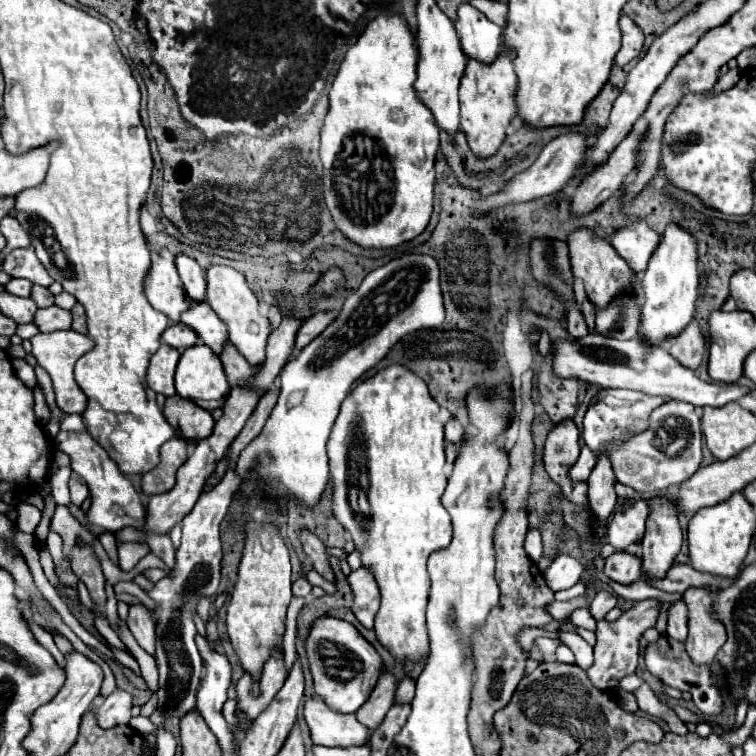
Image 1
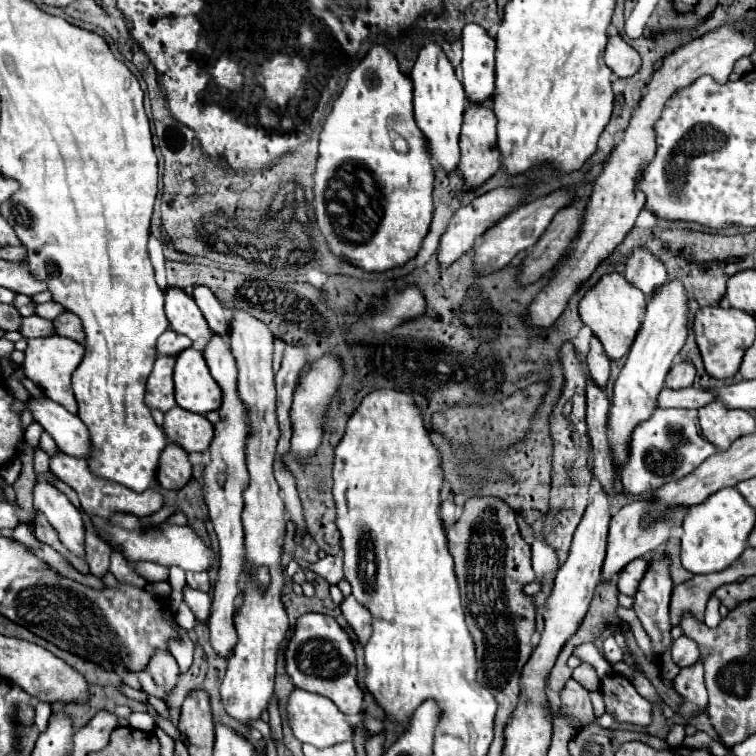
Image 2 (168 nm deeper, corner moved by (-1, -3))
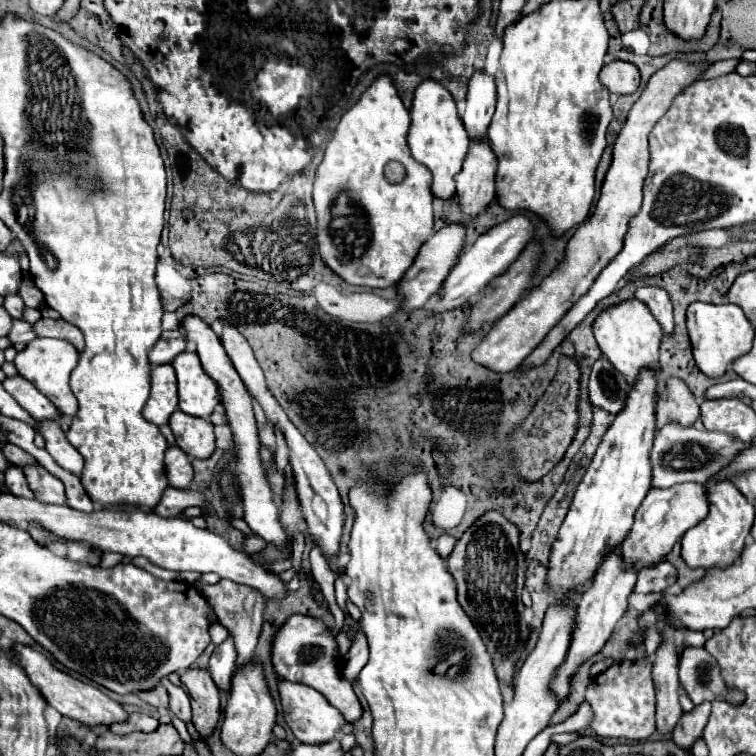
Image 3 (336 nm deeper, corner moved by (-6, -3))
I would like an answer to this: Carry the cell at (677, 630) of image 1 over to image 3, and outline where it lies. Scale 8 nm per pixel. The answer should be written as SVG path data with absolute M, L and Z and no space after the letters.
M684 647L680 655L680 685L686 689L694 705L716 697L724 697L730 703L744 701L740 691L724 685L716 659L712 659L712 655L708 655L702 647Z

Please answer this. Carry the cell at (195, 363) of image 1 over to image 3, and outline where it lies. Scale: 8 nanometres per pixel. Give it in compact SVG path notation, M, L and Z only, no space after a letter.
M184 351L174 361L174 371L178 377L178 397L180 409L194 417L210 417L220 405L220 391L204 367L196 353Z

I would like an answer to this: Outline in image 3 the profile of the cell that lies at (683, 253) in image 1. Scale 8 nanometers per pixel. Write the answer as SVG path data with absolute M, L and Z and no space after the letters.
M646 367L628 389L624 411L614 417L608 427L584 479L580 481L570 511L560 527L558 541L552 547L548 583L554 589L554 597L568 593L582 593L588 579L594 577L602 555L620 547L628 535L634 513L646 497L650 485L650 449L656 429L656 403L658 403L658 373Z

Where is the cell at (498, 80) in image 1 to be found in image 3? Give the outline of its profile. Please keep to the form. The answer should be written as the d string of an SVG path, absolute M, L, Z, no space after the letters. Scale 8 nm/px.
M472 139L462 171L456 175L456 195L468 215L478 215L496 199L494 177L498 159L486 139Z

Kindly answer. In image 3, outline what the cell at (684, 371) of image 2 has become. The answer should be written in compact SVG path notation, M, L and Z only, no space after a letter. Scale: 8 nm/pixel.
M670 377L656 405L656 419L658 419L656 429L660 429L662 423L668 423L668 419L678 419L678 423L694 425L698 417L700 417L700 409L692 389L682 379Z

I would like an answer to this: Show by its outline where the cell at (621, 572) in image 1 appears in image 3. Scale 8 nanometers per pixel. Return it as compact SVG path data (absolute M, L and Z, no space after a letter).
M668 561L650 565L638 571L638 581L634 593L664 593L676 581L676 569Z

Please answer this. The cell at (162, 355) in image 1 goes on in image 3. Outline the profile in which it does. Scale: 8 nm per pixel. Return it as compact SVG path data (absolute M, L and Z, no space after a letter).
M170 363L152 365L152 391L144 405L142 415L154 425L164 425L168 423L170 415L176 409L178 409L178 387L172 365Z

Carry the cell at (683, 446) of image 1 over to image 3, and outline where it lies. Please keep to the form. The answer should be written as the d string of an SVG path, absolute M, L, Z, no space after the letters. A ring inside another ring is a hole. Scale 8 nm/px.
M670 421L656 433L654 447L650 453L652 485L672 487L686 481L704 483L706 479L716 475L726 463L730 463L732 455L740 453L744 447L748 447L748 443L740 443L738 439L732 439L730 435L724 435L720 431L698 431L696 427L684 427L676 421ZM678 461L682 461L682 467L678 465Z

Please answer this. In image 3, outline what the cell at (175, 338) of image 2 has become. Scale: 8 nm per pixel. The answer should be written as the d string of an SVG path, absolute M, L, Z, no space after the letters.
M164 331L158 339L158 343L150 351L152 363L172 363L176 355L186 351L186 339L180 331Z

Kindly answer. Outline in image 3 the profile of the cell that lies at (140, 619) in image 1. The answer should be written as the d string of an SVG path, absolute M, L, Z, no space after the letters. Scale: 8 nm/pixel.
M164 677L162 681L160 681L164 687L166 687L166 691L168 691L168 697L170 697L170 709L182 719L182 721L190 721L190 699L188 699L188 693L180 687L180 685L174 685L168 677Z

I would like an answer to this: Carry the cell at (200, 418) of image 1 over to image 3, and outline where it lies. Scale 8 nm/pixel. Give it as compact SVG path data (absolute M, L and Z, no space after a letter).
M176 411L168 423L178 447L190 457L208 459L214 453L214 425L208 419Z

